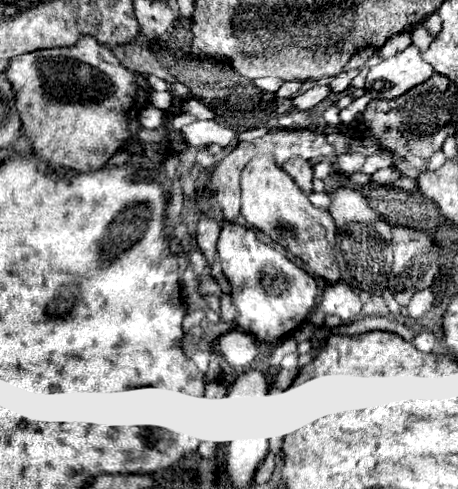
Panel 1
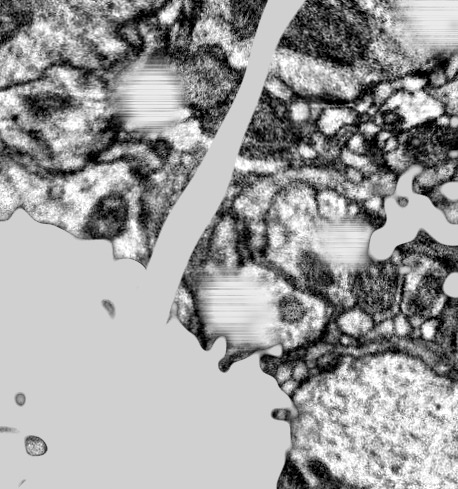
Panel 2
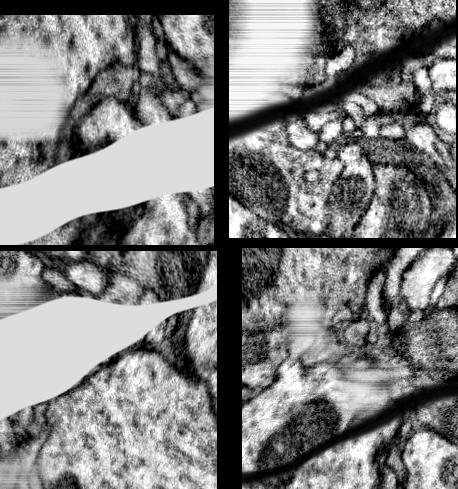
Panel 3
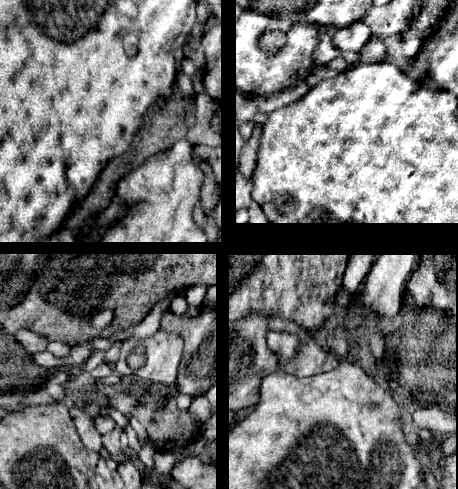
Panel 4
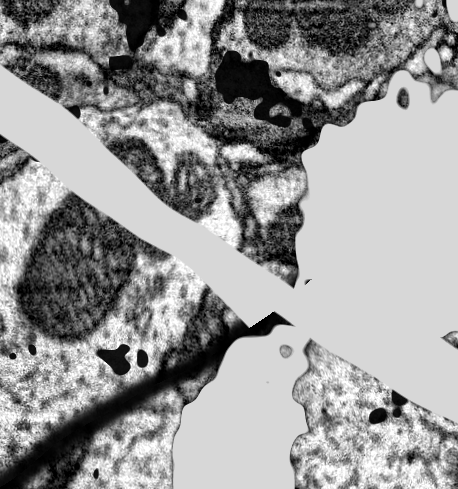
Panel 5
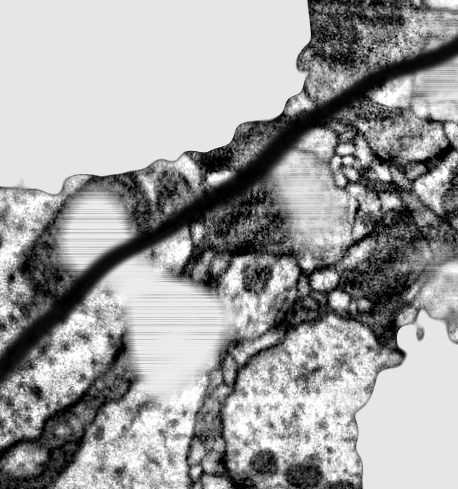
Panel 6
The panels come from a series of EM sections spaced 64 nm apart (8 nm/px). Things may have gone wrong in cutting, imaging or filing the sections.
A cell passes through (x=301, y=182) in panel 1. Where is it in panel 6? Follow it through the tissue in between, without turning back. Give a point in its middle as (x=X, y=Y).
(x=318, y=139)

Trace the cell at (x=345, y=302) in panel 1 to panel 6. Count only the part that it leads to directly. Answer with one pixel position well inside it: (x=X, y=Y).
(x=327, y=279)

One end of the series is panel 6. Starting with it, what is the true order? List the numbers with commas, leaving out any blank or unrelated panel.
6, 5, 4, 3, 2, 1

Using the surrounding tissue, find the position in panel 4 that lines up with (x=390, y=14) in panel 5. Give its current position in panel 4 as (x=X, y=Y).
(x=130, y=276)

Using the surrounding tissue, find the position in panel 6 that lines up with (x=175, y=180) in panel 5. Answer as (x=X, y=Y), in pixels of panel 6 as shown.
(x=158, y=210)

